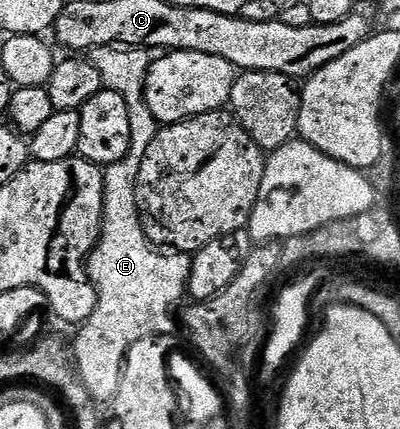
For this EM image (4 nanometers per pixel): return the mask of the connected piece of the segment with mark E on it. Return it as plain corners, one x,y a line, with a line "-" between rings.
95,48
89,53
88,58
96,70
100,70
100,78
103,85
109,91
120,94
124,102
128,102
128,119
132,125
132,138
128,154
118,164
111,164
102,173
104,178
104,210
102,211
102,233
98,236
98,244
88,257
88,271
90,282
98,291
96,310
77,329
74,336
74,348
72,344
72,360
76,365
78,377
89,390
90,397
95,402
113,401
118,393
122,368
126,364
128,350
140,338
149,336
168,336
176,328
176,309
183,303
188,289
186,283
190,277
191,257
184,252
163,250
157,247
146,237
140,222
140,214
136,206
136,186
140,174
140,162
152,142
156,138
160,127
158,119
148,110
146,101
146,71
150,69
152,60
142,50
111,50
110,48

